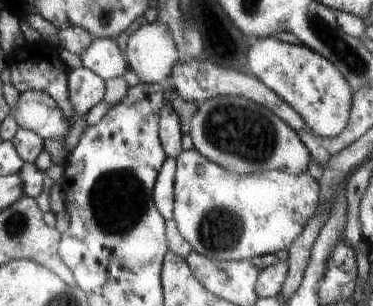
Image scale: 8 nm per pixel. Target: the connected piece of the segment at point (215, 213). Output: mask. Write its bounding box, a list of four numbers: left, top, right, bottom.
[174,148,319,261]

